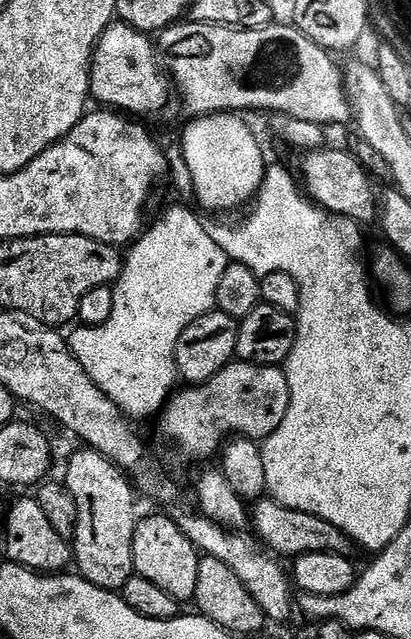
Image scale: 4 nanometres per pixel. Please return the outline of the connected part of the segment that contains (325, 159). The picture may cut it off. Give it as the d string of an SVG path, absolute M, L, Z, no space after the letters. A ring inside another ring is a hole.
M318 148L307 152L302 161L300 177L308 197L332 215L353 219L355 223L375 224L378 219L378 191L364 166L353 157L351 150Z

